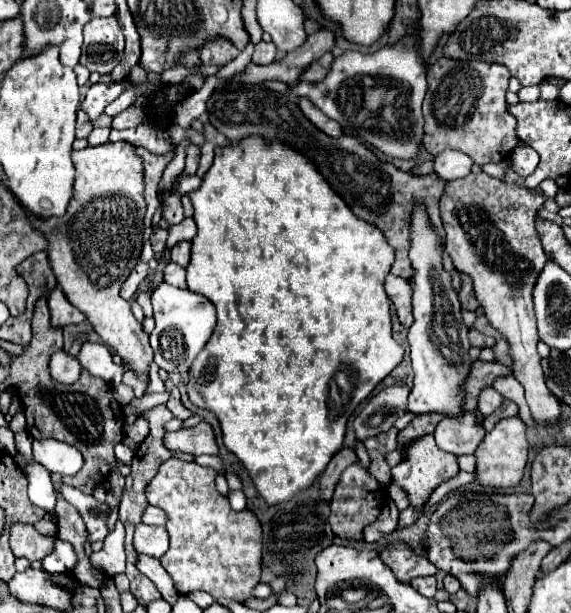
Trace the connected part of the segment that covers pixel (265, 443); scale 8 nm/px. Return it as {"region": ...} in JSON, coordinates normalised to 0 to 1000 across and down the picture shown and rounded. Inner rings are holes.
{"region":[[[424,227],[399,240],[382,240],[375,246],[371,272],[364,276],[350,308],[333,315],[340,331],[340,361],[347,367],[347,380],[336,390],[336,423],[326,436],[329,442],[329,471],[357,481],[378,498],[382,527],[375,543],[354,576],[333,599],[329,622],[329,651],[343,664],[357,664],[371,670],[385,690],[392,726],[403,739],[410,739],[424,759],[434,765],[434,775],[448,794],[448,801],[462,811],[469,824],[483,824],[511,814],[522,801],[539,798],[553,778],[571,765],[574,752],[599,732],[599,719],[606,710],[606,690],[613,677],[623,670],[634,651],[641,651],[651,635],[690,605],[690,599],[708,586],[708,569],[690,556],[683,533],[683,488],[673,475],[673,455],[683,445],[690,429],[690,409],[673,393],[665,374],[623,357],[609,334],[578,308],[571,292],[553,282],[553,272],[539,256],[518,250],[497,233],[462,230],[462,227]]]}

